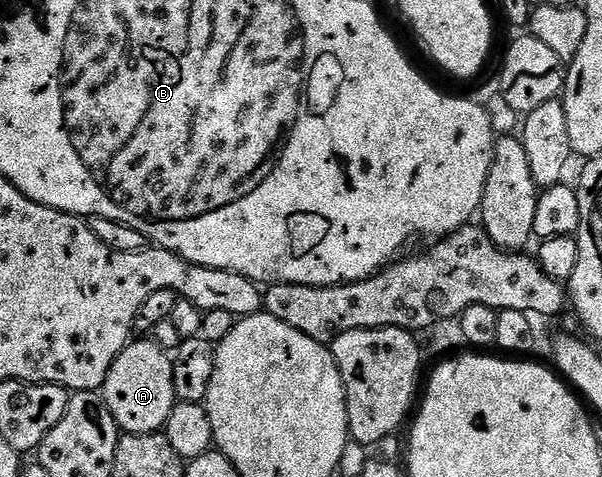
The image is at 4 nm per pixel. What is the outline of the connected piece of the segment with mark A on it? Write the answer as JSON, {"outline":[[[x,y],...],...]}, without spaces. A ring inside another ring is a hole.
{"outline":[[[151,338],[137,339],[126,344],[115,358],[105,379],[103,395],[107,410],[111,410],[122,433],[151,434],[164,429],[173,405],[178,403],[173,381],[173,356]]]}

